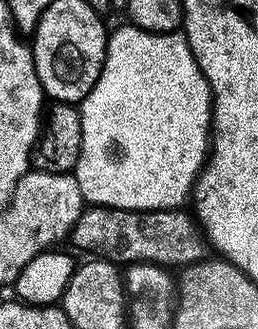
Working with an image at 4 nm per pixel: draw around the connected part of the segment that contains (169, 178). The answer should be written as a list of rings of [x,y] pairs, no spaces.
[[[124,24],[116,33],[109,36],[108,52],[104,63],[104,70],[100,75],[94,90],[88,94],[80,104],[82,118],[82,144],[80,158],[74,171],[79,187],[88,205],[94,207],[133,210],[134,212],[174,211],[185,206],[185,202],[192,197],[196,182],[206,168],[210,157],[212,118],[214,116],[214,96],[208,80],[201,72],[197,60],[193,57],[192,48],[188,44],[186,35],[149,34],[132,24]]]

